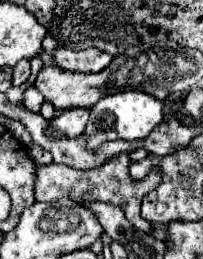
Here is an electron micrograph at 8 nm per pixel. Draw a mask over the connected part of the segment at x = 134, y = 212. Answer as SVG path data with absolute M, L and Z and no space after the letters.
M122 152L120 156L116 156L116 160L108 160L108 164L104 164L104 168L92 168L88 172L80 172L76 168L68 168L68 166L60 166L60 164L48 164L48 166L38 166L36 170L36 200L38 202L56 202L60 198L70 198L78 204L90 204L90 202L108 202L112 206L118 206L126 218L144 232L152 230L152 224L146 222L140 216L140 198L144 198L148 192L152 192L152 188L156 188L156 184L160 184L160 172L152 172L152 176L146 176L144 180L132 180L128 174L128 166L130 166L130 156L128 152Z

